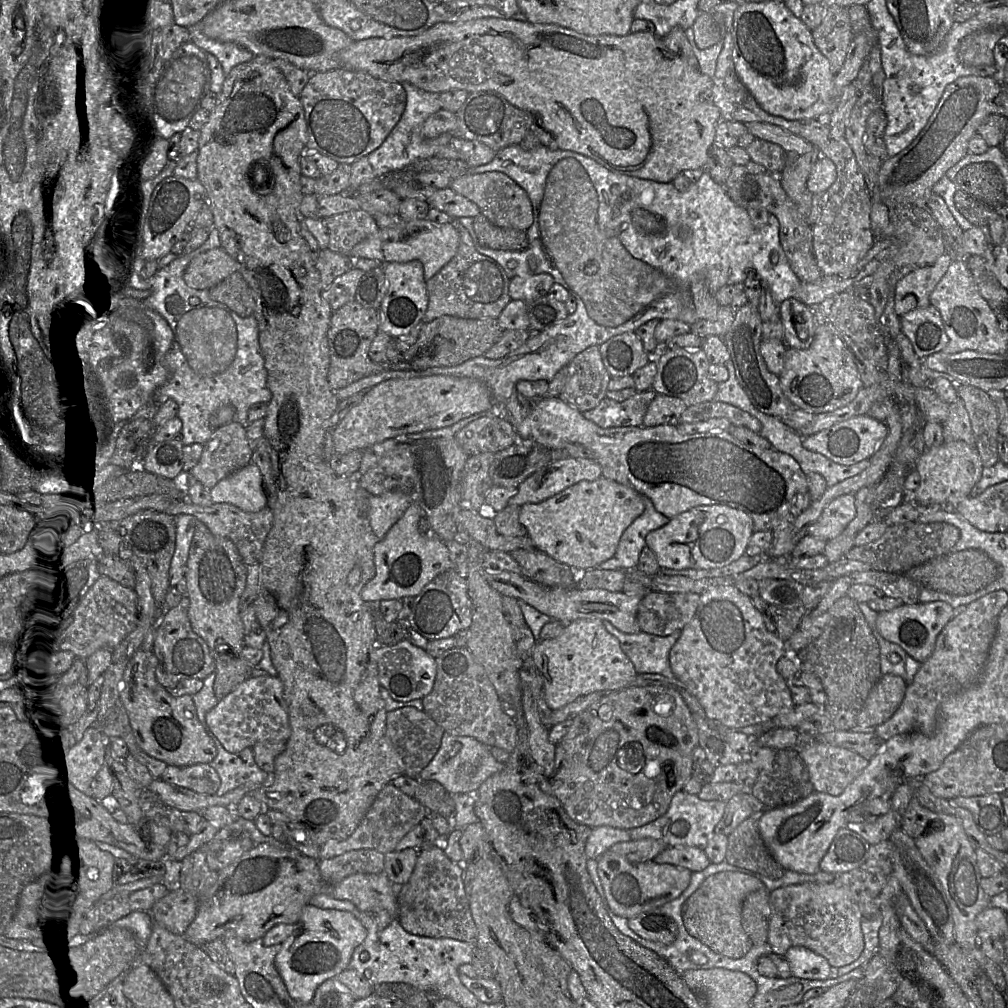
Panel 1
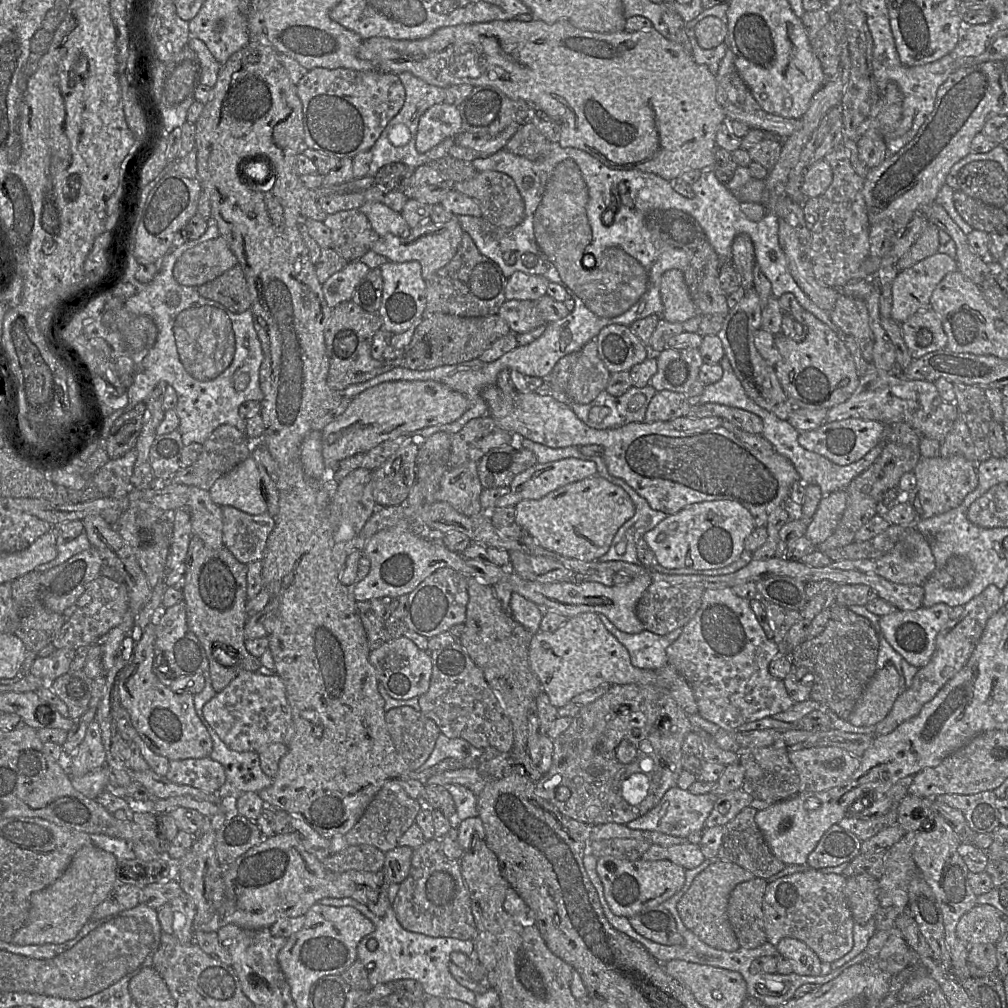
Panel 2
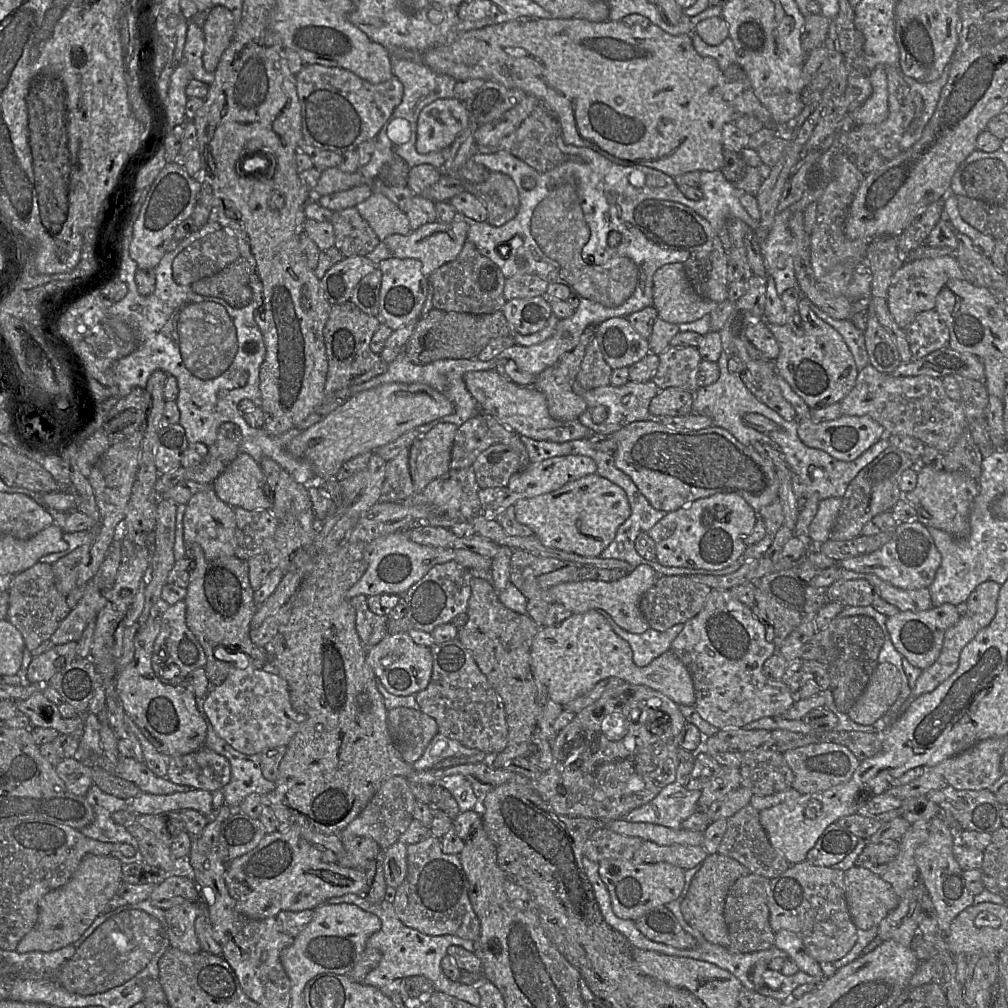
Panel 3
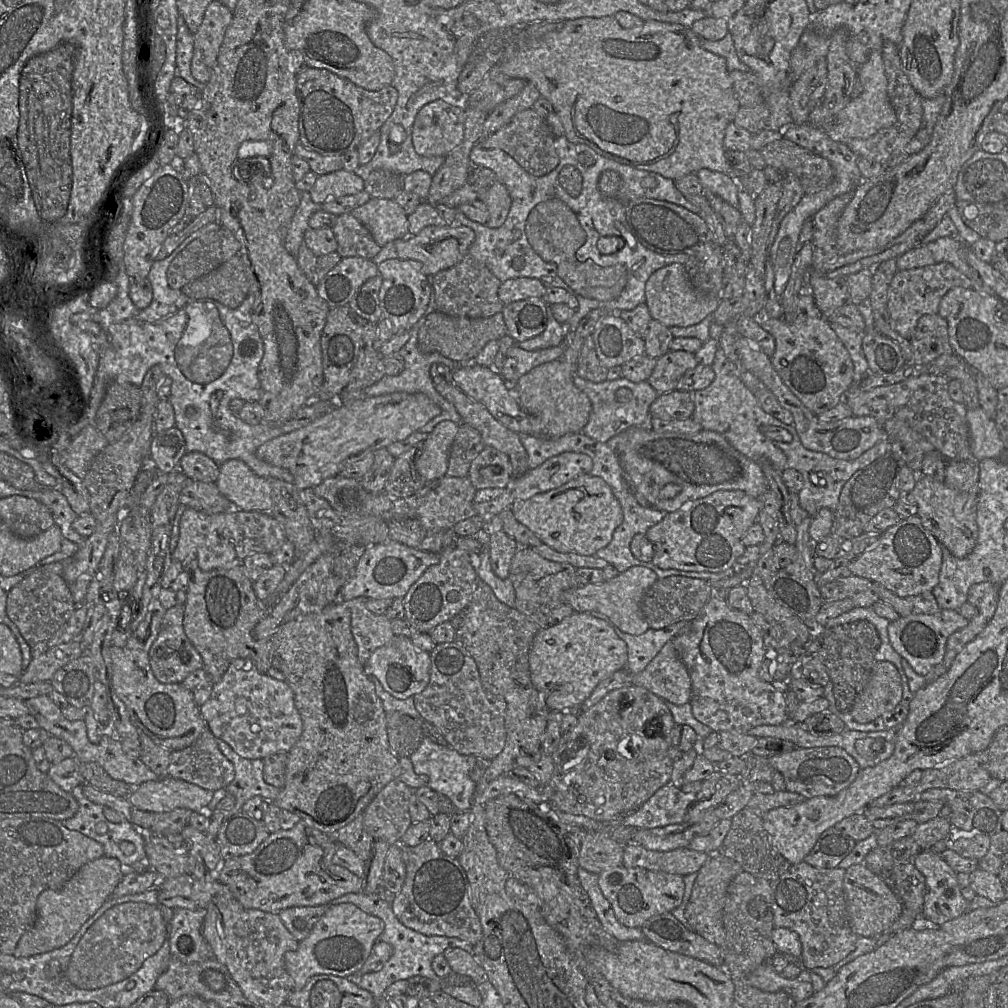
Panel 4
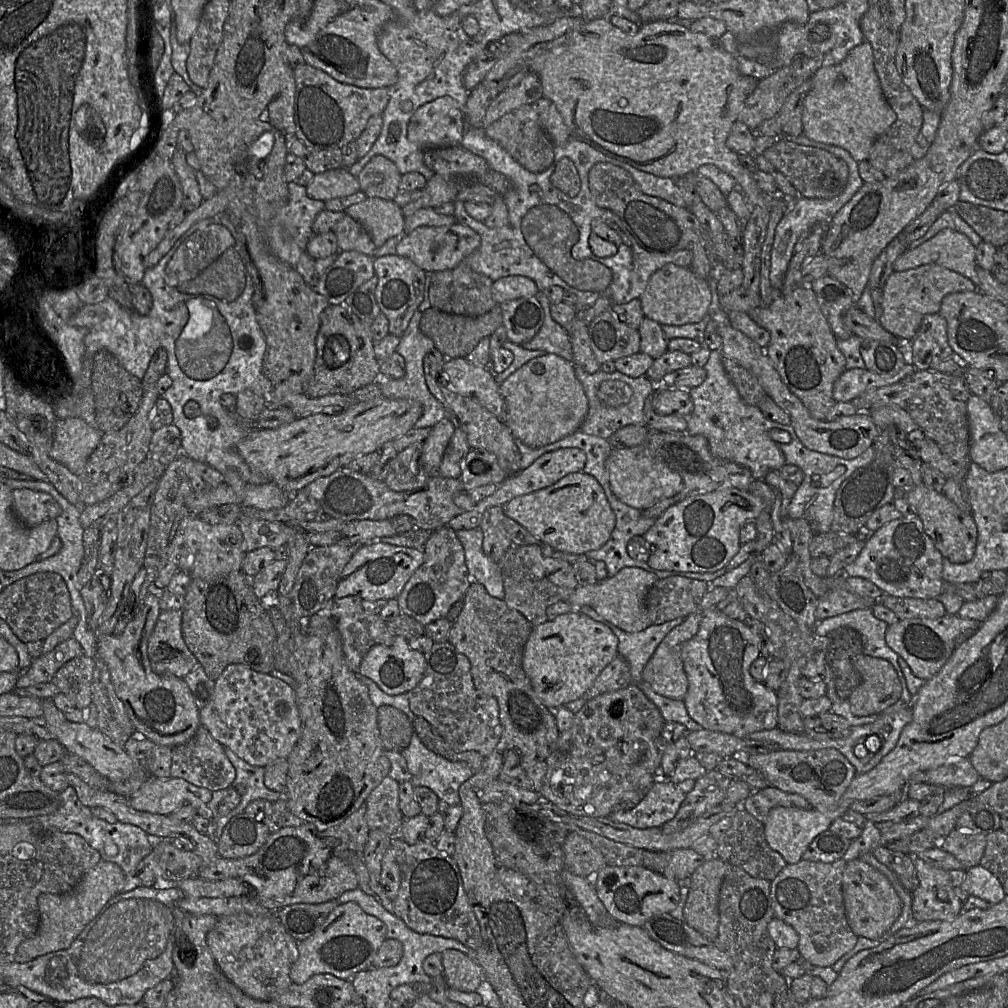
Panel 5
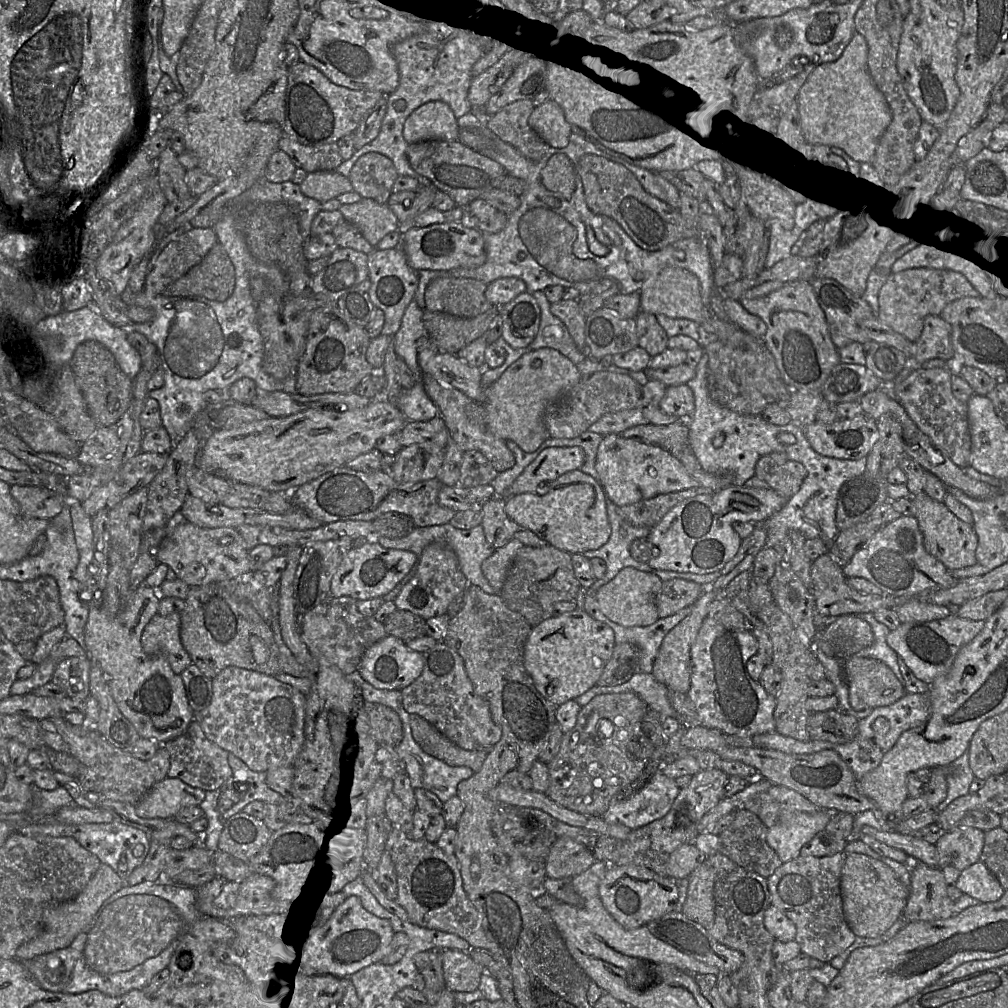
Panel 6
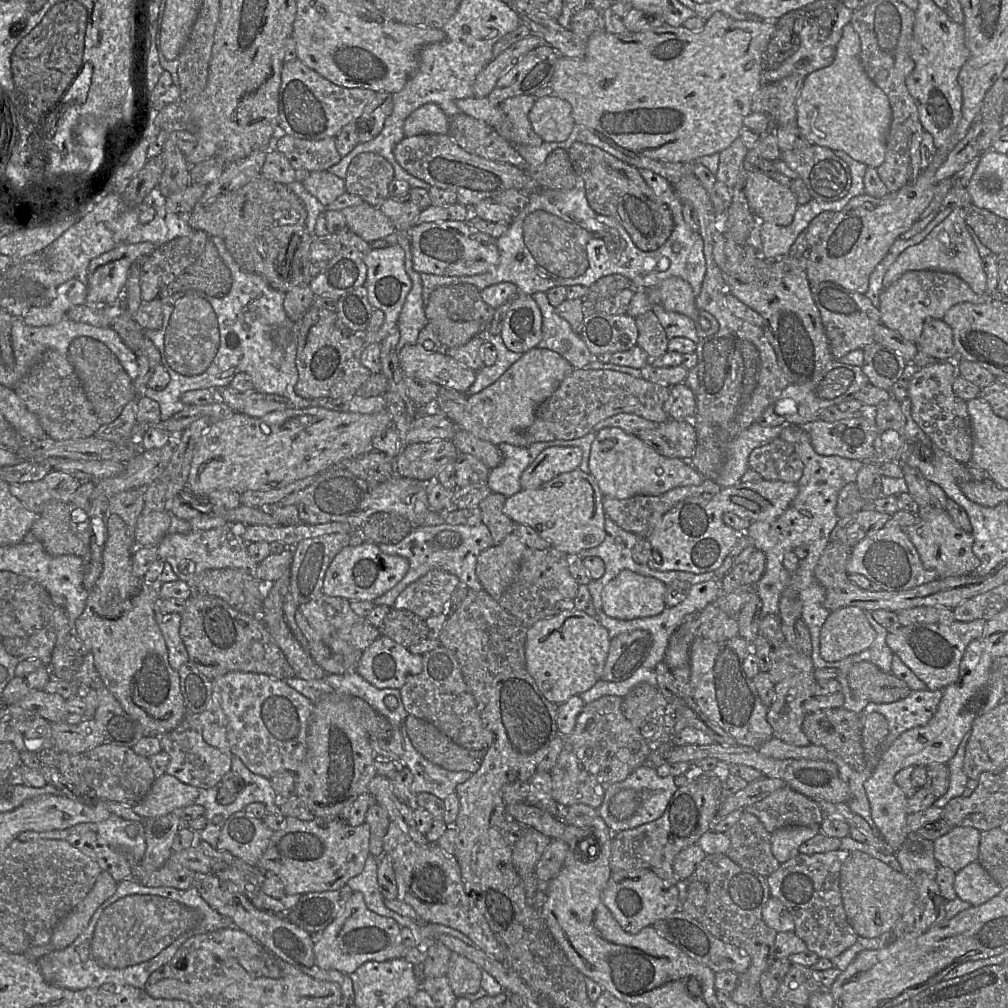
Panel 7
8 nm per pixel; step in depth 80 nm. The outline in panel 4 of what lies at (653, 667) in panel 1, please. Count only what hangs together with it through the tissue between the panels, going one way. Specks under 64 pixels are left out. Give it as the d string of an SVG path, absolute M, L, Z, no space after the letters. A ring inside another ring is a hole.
M591 611L589 613L609 623L616 634L626 643L628 655L626 669L632 675L643 671L662 647L679 634L689 623L688 621L681 621L663 629L655 630L649 628L641 635L631 635L621 631L606 615L598 611Z

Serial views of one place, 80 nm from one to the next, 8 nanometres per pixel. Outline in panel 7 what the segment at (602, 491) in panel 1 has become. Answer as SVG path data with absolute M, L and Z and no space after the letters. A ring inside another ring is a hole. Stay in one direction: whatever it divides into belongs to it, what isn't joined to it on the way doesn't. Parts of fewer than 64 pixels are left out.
M577 468L559 474L538 488L521 489L507 497L503 513L513 523L532 527L555 549L566 554L578 554L600 545L606 537L603 499L594 477Z

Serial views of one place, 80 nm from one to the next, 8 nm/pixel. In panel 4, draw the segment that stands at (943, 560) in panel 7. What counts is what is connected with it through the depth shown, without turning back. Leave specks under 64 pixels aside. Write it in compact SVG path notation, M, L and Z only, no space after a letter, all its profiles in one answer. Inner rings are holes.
M918 474L914 488L908 493L901 492L901 499L917 507L917 515L923 527L953 556L964 558L972 551L978 536L976 523L977 496L953 489L945 482L939 482L929 476Z

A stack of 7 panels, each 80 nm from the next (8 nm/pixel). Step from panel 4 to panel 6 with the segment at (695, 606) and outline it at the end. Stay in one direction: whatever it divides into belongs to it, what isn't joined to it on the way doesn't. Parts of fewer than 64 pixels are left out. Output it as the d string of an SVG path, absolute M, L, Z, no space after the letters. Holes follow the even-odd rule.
M674 578L662 581L662 587L656 598L656 607L660 619L672 616L680 610L692 606L702 595L701 585L696 582Z

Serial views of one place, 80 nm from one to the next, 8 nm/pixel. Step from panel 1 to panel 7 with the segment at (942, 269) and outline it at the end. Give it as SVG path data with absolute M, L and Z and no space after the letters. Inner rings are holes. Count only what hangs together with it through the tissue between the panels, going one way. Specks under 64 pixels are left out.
M911 270L905 272L889 287L884 288L879 298L880 321L898 332L905 339L918 343L927 318L943 319L945 313L961 302L982 304L990 295L977 294L955 274L933 270Z

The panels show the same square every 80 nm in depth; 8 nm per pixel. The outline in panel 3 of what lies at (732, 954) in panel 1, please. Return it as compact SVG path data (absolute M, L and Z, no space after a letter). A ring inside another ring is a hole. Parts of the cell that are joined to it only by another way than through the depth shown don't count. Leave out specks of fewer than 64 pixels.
M715 853L706 857L700 870L692 878L680 908L685 921L698 930L708 942L722 947L729 946L728 930L723 916L724 901L734 882L749 873L750 871L738 861Z

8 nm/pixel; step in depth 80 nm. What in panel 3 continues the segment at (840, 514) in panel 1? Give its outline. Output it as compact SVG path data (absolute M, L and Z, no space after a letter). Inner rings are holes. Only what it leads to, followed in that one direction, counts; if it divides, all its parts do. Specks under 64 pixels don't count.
M829 497L819 502L817 513L809 525L812 549L829 539L842 504L841 498Z

